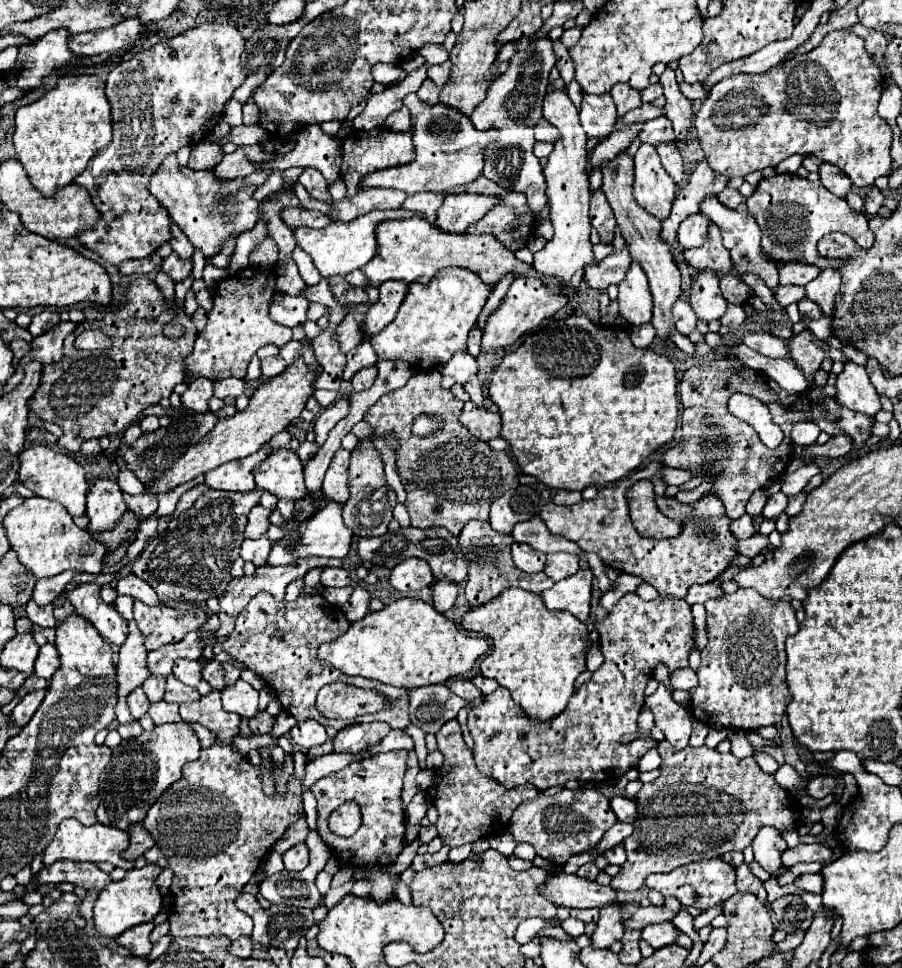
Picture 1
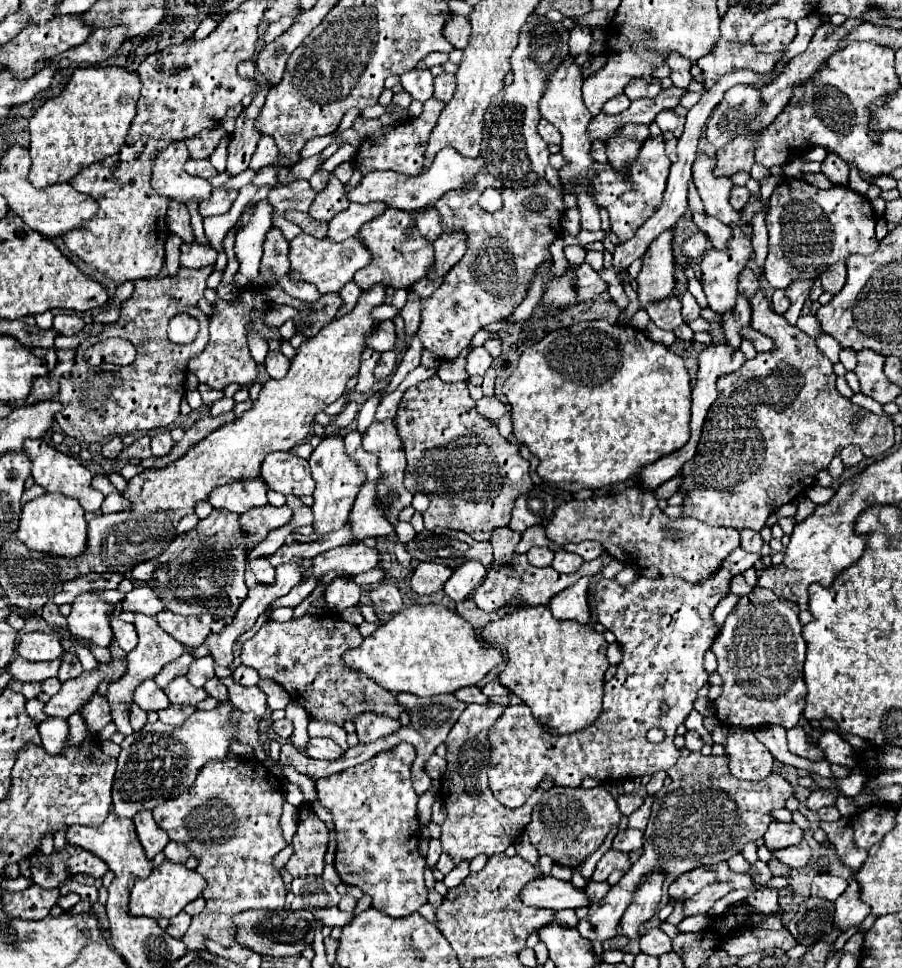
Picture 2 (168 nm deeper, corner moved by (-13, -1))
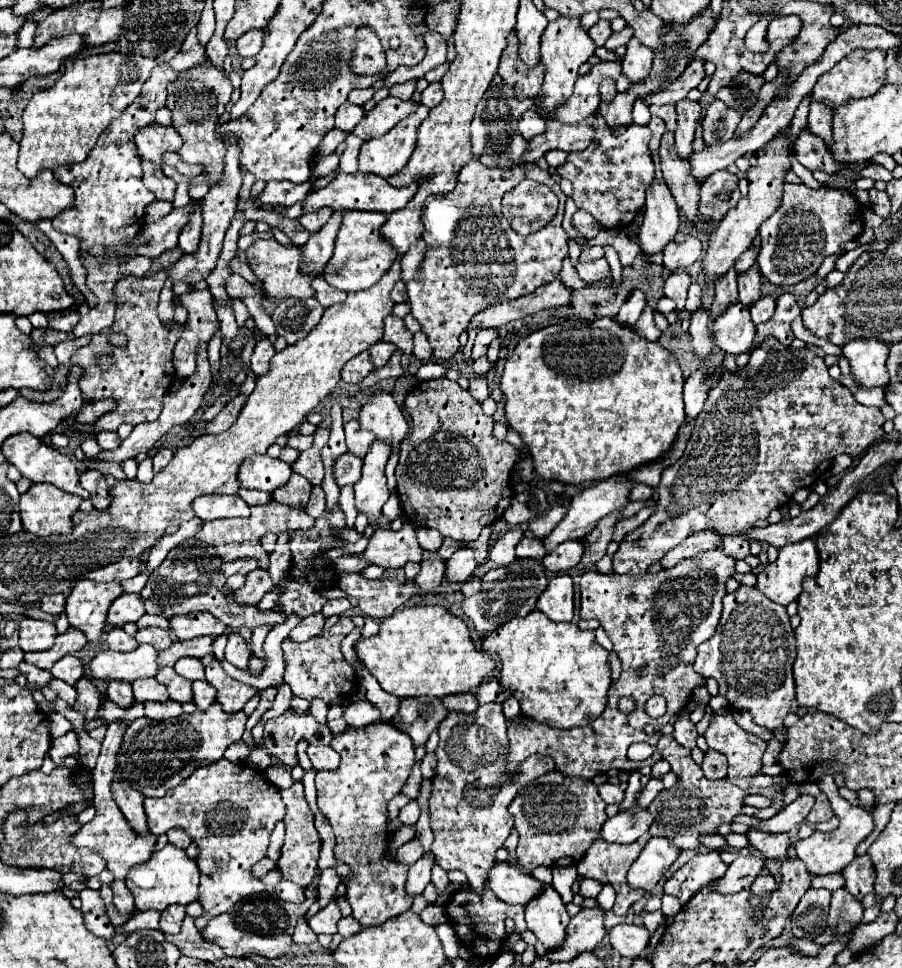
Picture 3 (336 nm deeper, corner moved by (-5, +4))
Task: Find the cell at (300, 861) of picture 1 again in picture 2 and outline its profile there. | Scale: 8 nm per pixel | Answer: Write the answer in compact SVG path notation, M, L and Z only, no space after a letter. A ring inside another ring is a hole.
M303 806L299 810L299 828L293 836L293 848L295 854L285 864L285 868L293 876L321 876L323 872L323 856L327 850L329 830L325 824L311 814L309 806Z

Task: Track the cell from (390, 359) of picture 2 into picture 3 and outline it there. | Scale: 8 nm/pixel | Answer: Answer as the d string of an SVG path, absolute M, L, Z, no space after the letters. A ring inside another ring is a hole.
M379 341L379 343L375 343L375 345L369 349L369 353L371 353L371 359L373 359L375 367L383 367L383 365L389 363L391 355L395 353L395 345L385 343L385 341Z

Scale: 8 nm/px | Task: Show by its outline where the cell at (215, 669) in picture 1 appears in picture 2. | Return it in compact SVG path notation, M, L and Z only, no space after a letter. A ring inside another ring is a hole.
M213 676L211 680L207 680L205 690L207 690L209 696L217 698L219 702L227 702L227 700L229 700L229 690L227 690L227 686L221 682L221 678L217 678L217 676Z

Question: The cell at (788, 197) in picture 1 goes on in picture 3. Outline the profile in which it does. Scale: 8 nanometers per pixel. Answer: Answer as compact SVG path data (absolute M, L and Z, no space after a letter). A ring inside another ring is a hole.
M785 183L781 207L761 225L761 253L759 267L761 275L777 285L787 287L811 277L825 257L841 253L845 241L857 239L863 231L861 205L853 193L843 189L821 187L819 191L807 185Z

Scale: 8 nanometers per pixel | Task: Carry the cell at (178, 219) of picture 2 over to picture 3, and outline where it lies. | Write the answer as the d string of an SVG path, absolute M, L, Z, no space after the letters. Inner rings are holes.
M141 161L141 165L143 165L143 183L145 183L145 187L151 189L157 199L173 201L175 181L169 181L169 177L165 177L163 171L153 161Z

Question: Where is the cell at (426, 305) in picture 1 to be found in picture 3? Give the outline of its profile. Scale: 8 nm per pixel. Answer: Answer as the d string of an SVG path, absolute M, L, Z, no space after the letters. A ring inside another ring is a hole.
M471 159L471 163L461 169L457 187L451 193L435 195L425 201L423 241L427 249L419 271L407 283L407 295L411 315L421 323L421 331L427 333L435 357L449 359L459 351L459 335L467 329L471 317L479 313L479 309L501 299L529 295L557 277L561 263L567 257L569 243L569 235L561 227L565 199L559 183L539 165L499 169ZM521 179L555 185L555 195L559 197L559 211L553 221L539 233L527 237L517 235L501 215L503 193L519 185Z

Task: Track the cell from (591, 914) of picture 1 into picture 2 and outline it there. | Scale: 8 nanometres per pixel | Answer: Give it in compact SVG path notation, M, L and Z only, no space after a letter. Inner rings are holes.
M683 748L677 764L669 768L667 774L671 776L673 790L687 790L687 798L675 798L673 804L677 806L667 806L679 810L663 810L665 806L655 806L659 808L659 812L653 812L651 806L649 826L645 828L643 854L623 874L623 878L615 886L611 886L603 900L589 906L587 916L577 924L579 934L591 942L603 942L617 934L623 912L633 902L639 884L647 876L661 872L663 876L679 878L693 868L729 860L733 854L739 854L747 842L763 838L769 822L773 822L771 812L785 808L785 802L795 794L793 786L783 778L781 772L771 772L759 782L735 778L729 772L727 754L703 756L701 752L689 752Z

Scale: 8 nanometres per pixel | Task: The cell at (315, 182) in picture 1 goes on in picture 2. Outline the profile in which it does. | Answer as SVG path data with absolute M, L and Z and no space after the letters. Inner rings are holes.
M331 172L327 186L321 192L317 192L317 198L313 200L309 214L317 220L329 222L337 212L345 210L347 206L349 206L349 200L345 196L345 188L339 182L339 178Z

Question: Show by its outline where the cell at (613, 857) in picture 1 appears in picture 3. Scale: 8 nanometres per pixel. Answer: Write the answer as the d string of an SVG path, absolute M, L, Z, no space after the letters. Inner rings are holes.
M633 803L629 809L621 809L615 817L609 817L601 827L601 837L609 843L635 843L649 831L653 817L647 807Z

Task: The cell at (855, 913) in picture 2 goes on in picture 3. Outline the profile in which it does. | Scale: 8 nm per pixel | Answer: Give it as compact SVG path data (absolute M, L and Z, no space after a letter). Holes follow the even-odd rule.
M867 853L861 857L855 857L841 873L845 877L845 889L853 893L857 899L863 899L873 889L875 869Z

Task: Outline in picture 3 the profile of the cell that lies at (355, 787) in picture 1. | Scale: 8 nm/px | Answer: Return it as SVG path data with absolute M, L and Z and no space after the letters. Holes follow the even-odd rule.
M383 719L373 721L365 727L347 727L343 733L333 735L331 747L341 755L341 765L335 773L317 773L315 775L315 785L317 785L317 805L319 811L327 817L335 831L335 857L345 861L353 869L353 877L347 883L347 901L353 907L353 917L363 925L363 927L375 927L385 923L387 919L393 919L407 909L411 909L413 899L405 891L405 881L407 881L407 865L397 863L395 859L389 861L385 859L387 851L387 803L393 799L401 787L405 785L411 767L415 763L415 747L407 733L399 731L393 723L387 723Z

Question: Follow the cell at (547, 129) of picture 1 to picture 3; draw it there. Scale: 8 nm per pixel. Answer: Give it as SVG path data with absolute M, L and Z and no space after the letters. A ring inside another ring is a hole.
M529 109L529 111L519 119L517 129L519 129L519 133L521 133L525 139L531 139L531 137L543 133L543 129L545 129L545 121L537 115L535 109Z

